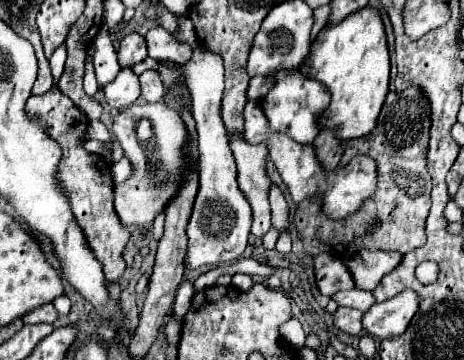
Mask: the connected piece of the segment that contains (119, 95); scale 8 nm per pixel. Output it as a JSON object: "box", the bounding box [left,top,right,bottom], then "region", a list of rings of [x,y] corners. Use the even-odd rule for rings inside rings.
{"box":[103,68,141,110],"region":[[[123,68],[117,74],[117,78],[103,88],[103,92],[105,92],[105,100],[109,102],[109,106],[123,110],[139,98],[139,94],[141,94],[139,78],[137,78],[137,74],[133,74],[131,68]]]}

